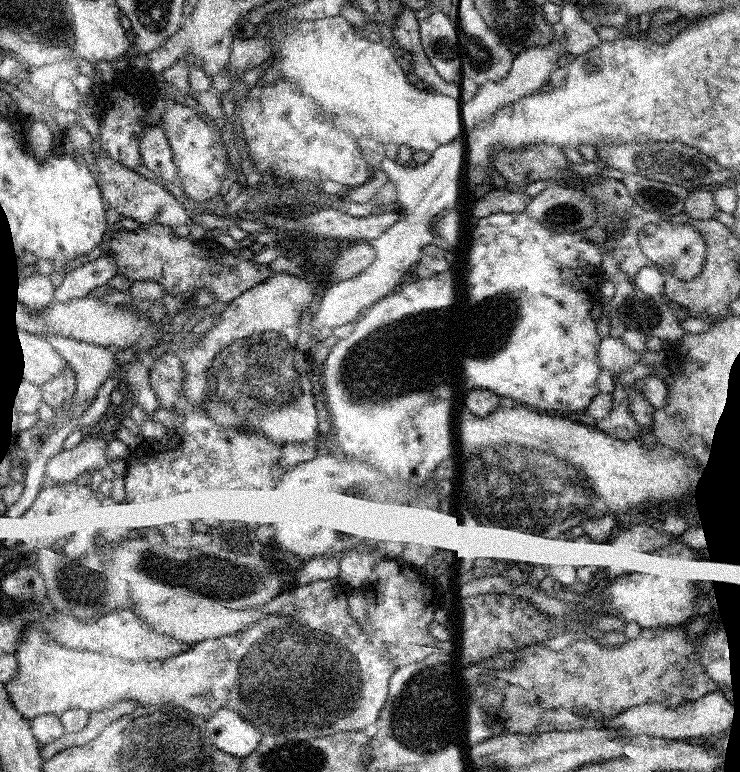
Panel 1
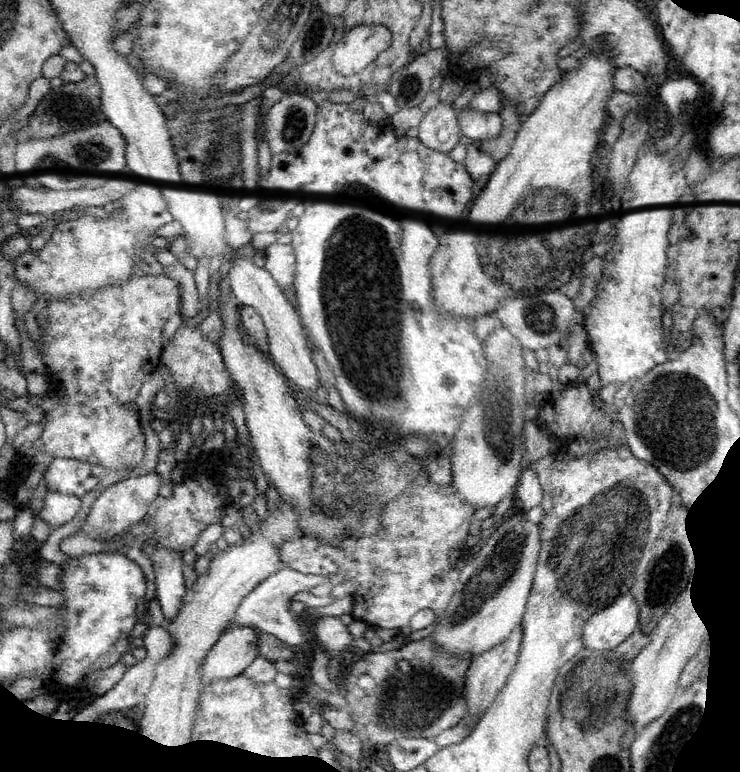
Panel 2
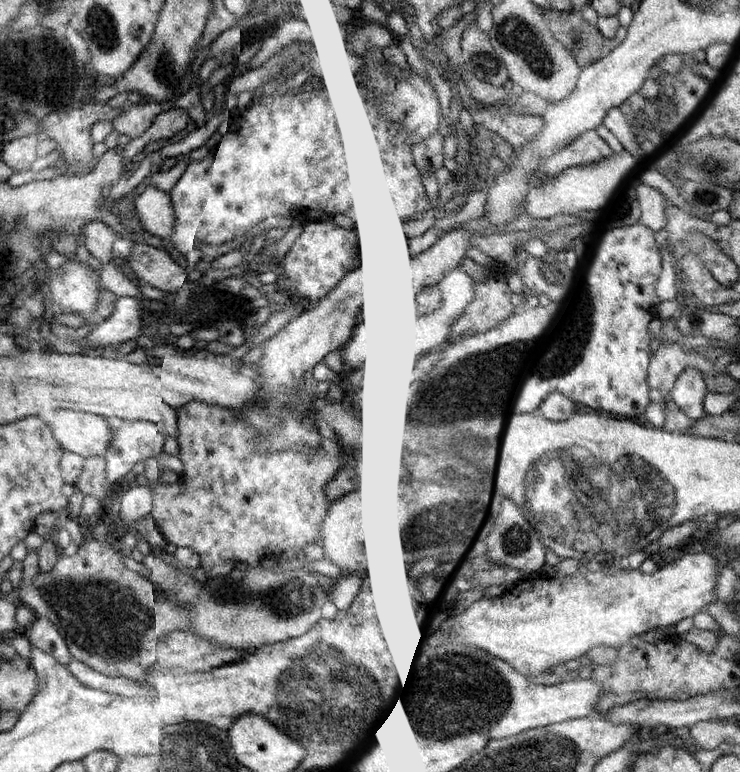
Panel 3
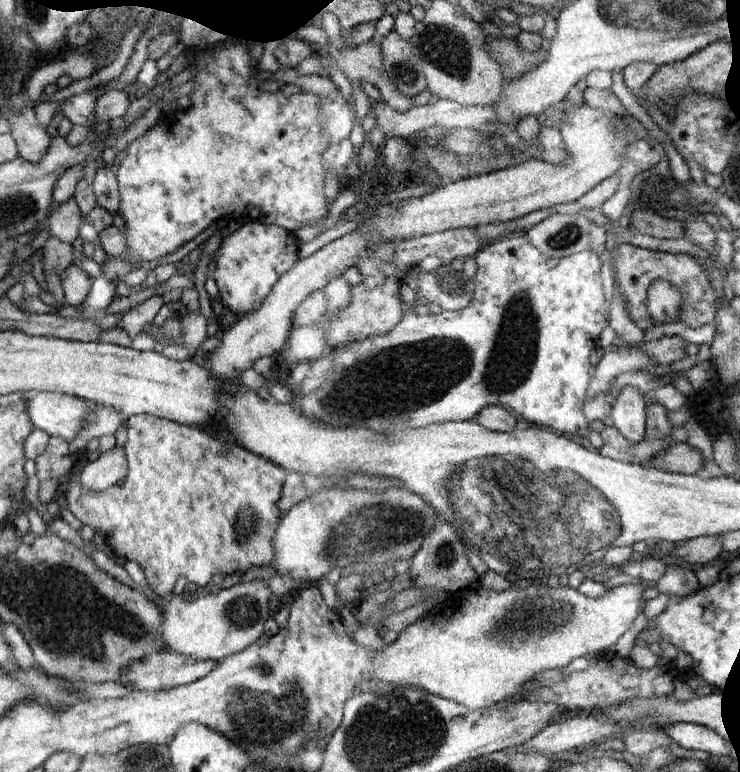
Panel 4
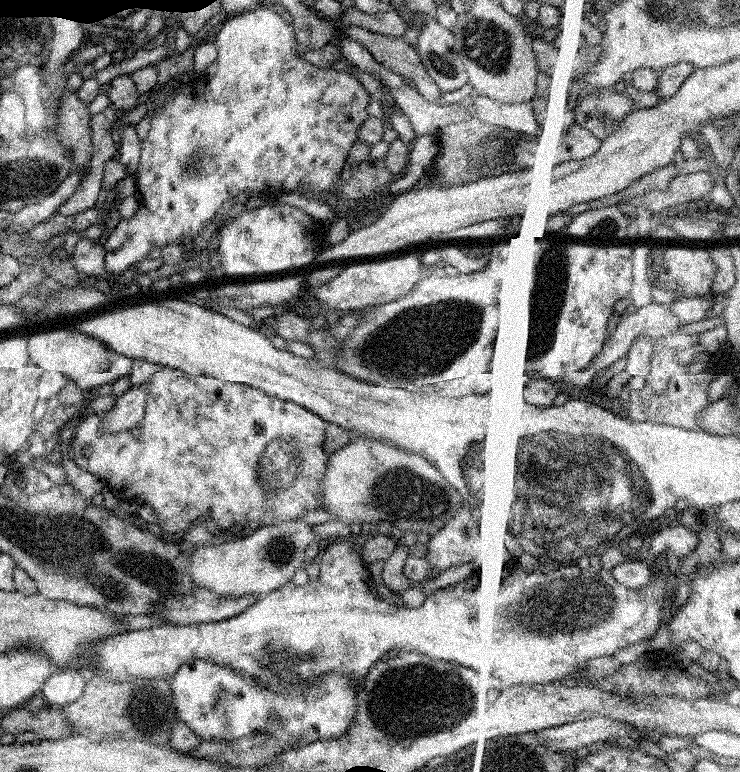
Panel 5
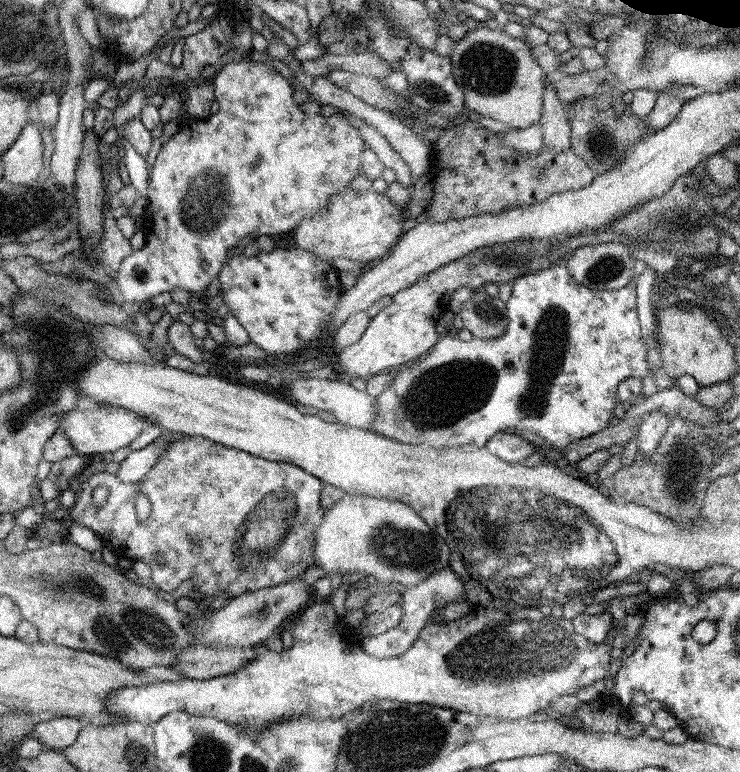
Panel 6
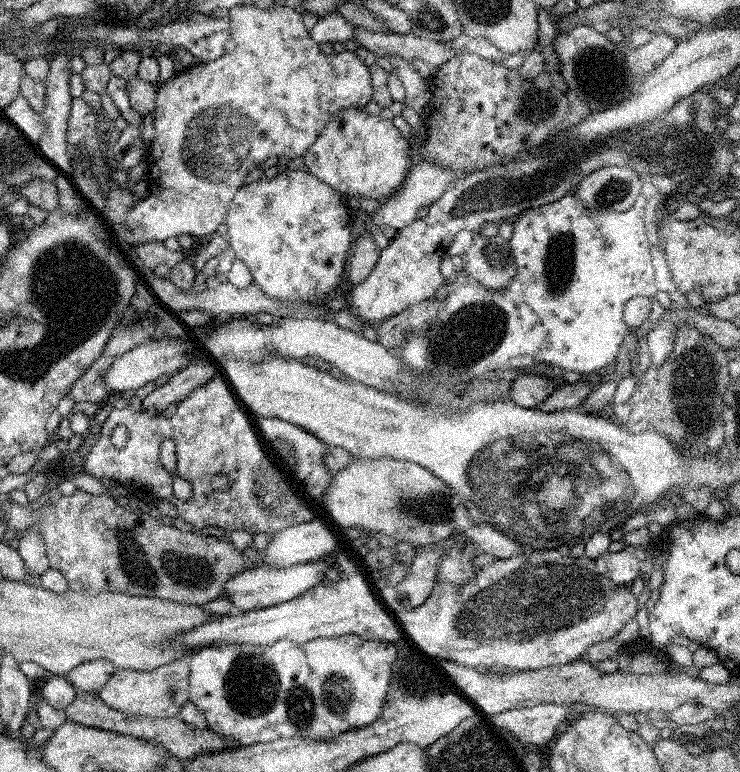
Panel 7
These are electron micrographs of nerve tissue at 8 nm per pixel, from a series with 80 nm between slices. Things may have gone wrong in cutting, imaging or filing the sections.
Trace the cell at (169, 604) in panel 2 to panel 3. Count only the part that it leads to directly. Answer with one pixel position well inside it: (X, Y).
(125, 324)

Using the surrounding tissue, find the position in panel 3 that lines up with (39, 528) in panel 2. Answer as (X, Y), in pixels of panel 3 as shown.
(102, 204)

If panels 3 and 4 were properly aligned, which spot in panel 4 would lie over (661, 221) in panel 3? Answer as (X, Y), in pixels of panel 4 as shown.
(602, 250)

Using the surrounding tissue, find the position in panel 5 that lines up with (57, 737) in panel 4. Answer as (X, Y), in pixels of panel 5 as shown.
(58, 664)

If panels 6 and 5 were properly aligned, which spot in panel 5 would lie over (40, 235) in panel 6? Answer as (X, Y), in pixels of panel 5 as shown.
(29, 203)

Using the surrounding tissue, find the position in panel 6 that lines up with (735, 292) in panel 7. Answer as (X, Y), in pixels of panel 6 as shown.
(727, 379)

